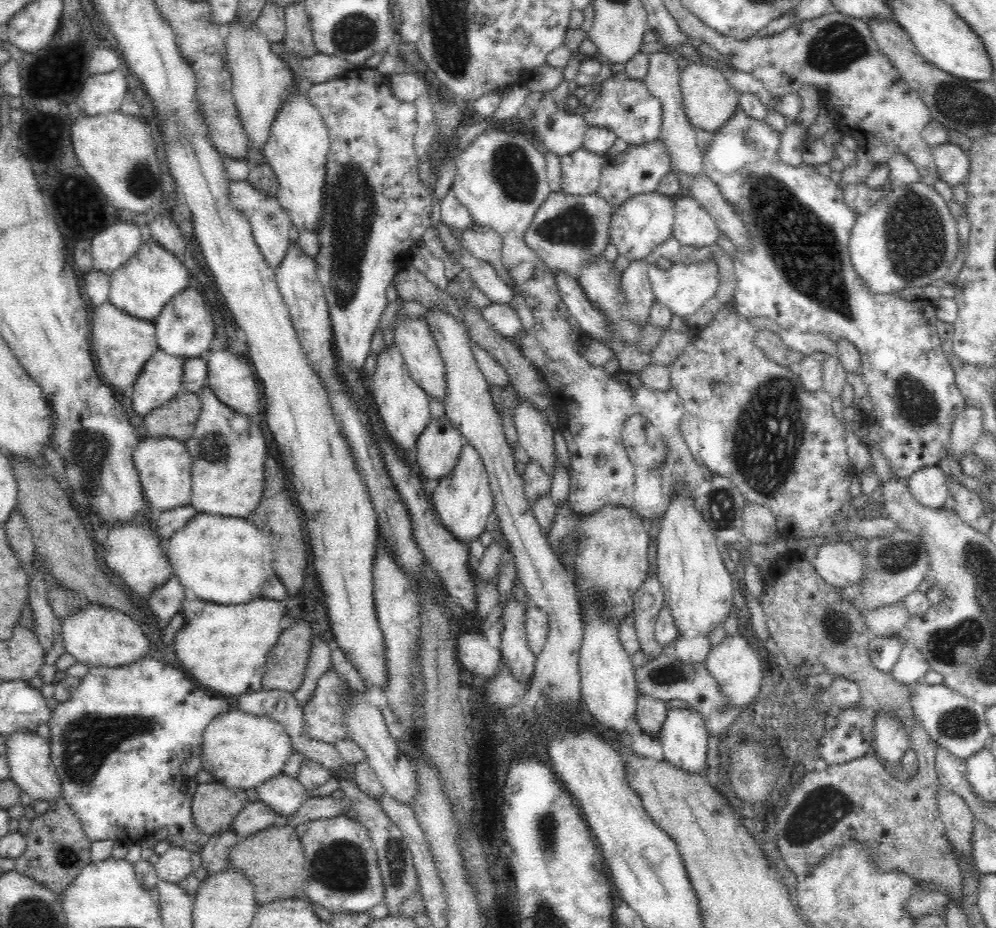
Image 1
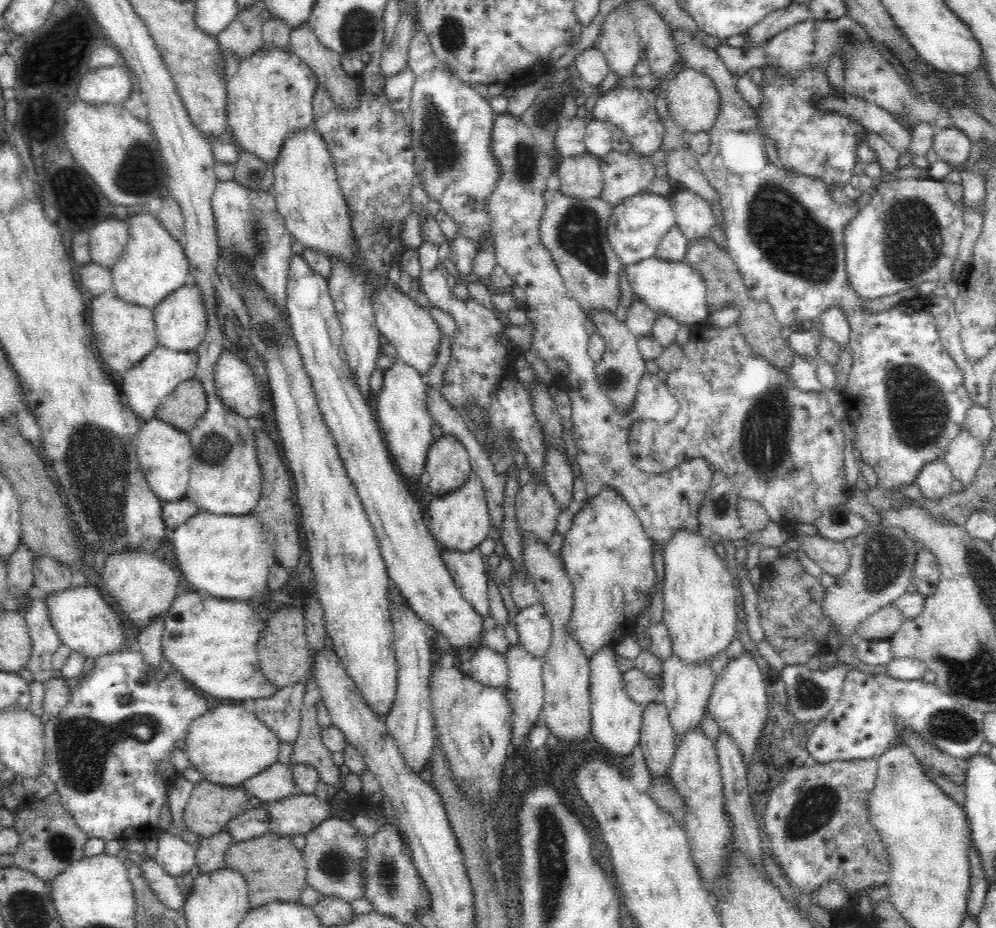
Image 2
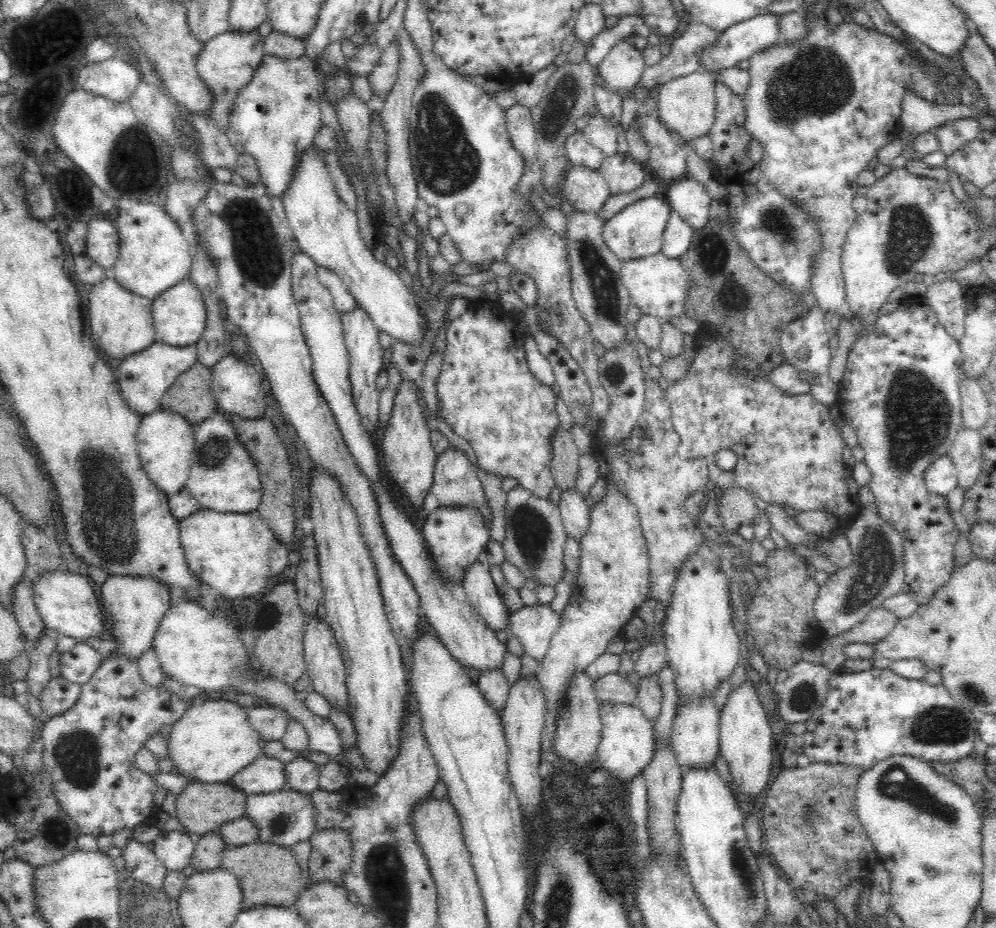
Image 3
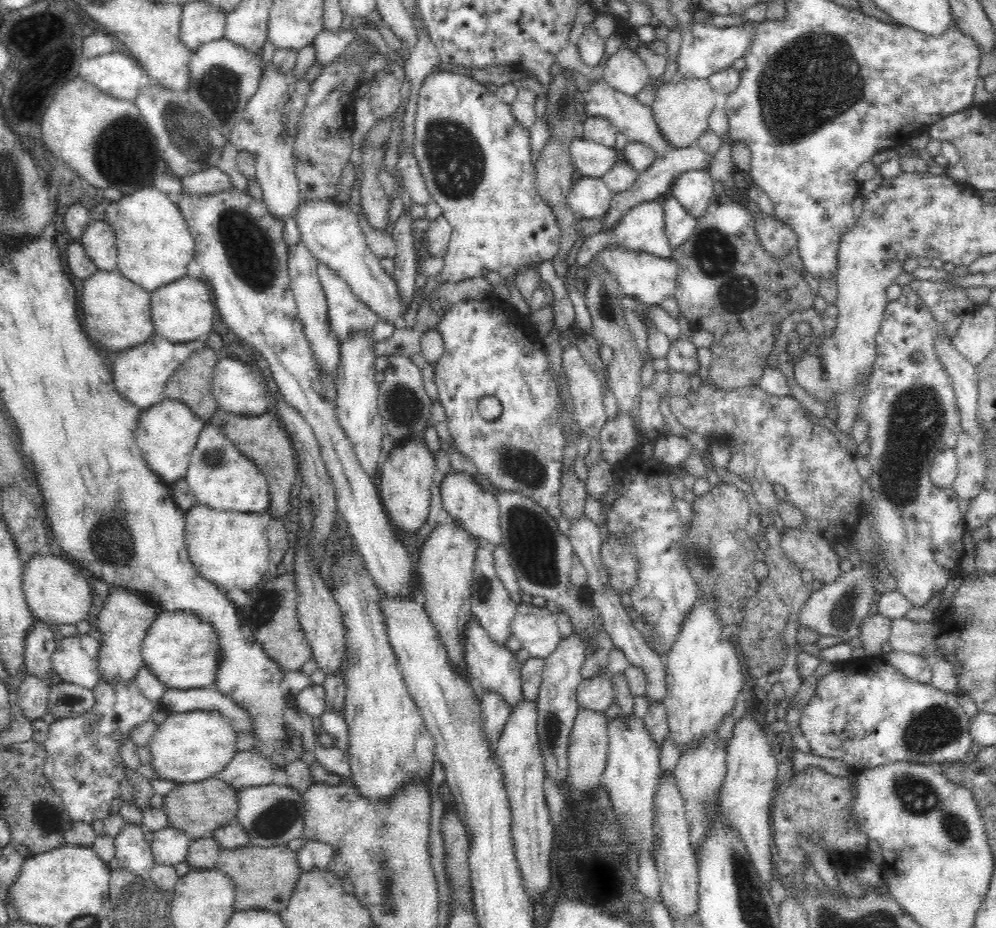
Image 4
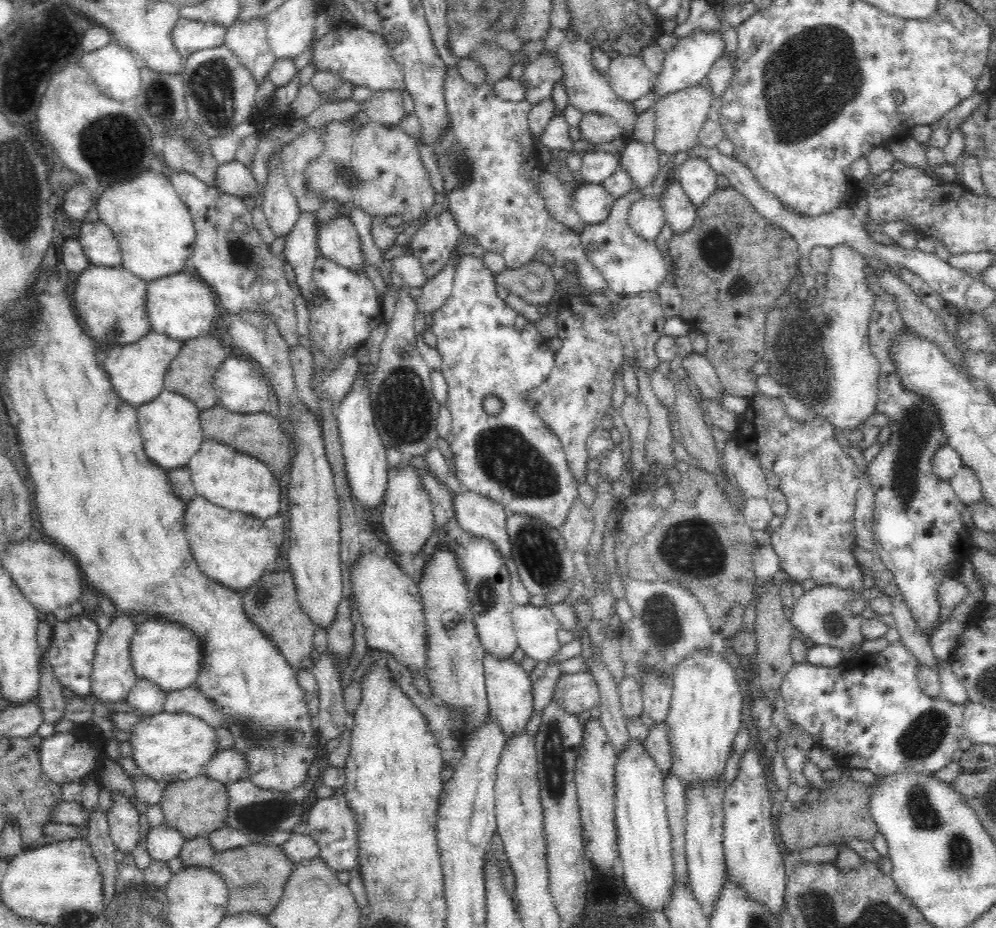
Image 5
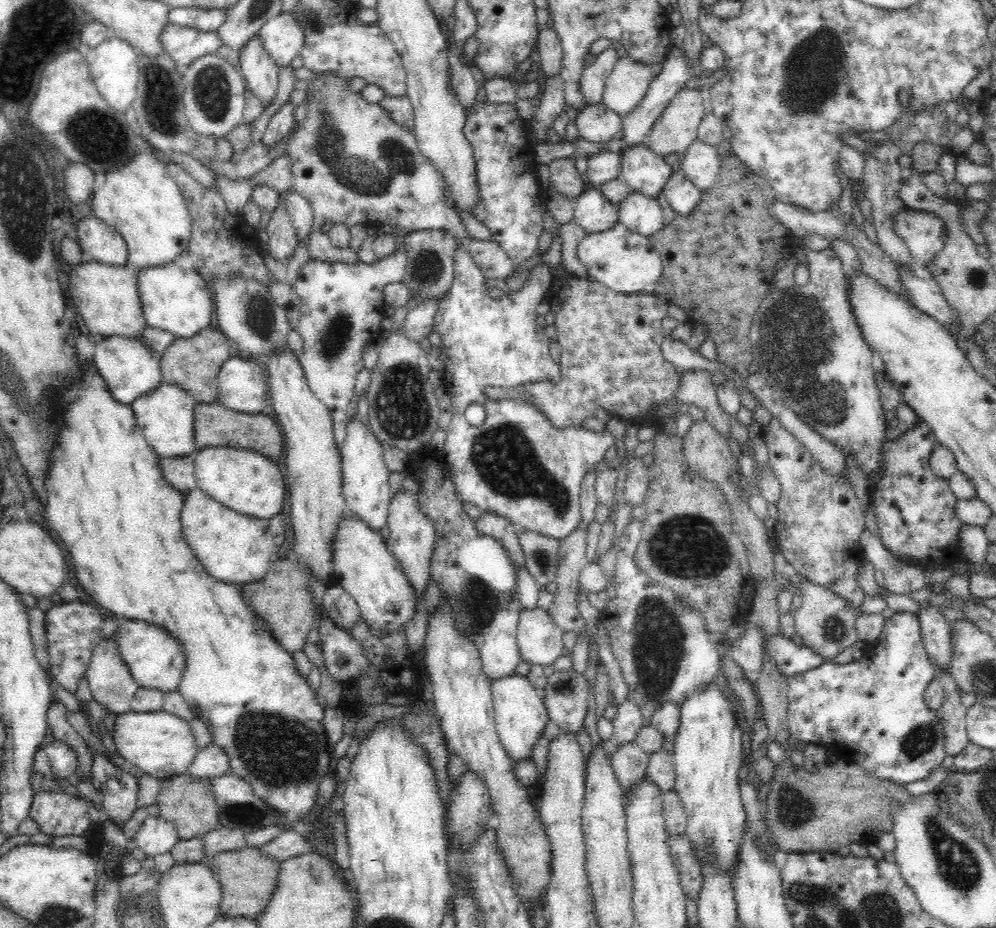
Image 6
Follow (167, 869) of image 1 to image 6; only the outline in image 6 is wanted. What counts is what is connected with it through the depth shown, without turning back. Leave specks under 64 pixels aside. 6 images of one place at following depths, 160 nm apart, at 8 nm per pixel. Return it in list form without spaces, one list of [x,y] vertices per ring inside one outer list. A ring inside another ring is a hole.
[[[147,817],[139,827],[134,839],[127,842],[126,848],[140,848],[146,856],[158,856],[171,852],[180,840],[176,827],[162,817]]]

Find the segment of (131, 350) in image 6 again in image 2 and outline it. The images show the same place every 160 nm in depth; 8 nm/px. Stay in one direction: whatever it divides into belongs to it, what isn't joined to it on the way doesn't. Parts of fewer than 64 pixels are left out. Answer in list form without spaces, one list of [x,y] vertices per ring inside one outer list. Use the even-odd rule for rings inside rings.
[[[156,345],[156,348],[140,362],[132,366],[123,374],[122,394],[129,402],[129,407],[143,422],[154,418],[156,408],[181,382],[192,380],[195,377],[198,365],[198,351],[174,351]]]

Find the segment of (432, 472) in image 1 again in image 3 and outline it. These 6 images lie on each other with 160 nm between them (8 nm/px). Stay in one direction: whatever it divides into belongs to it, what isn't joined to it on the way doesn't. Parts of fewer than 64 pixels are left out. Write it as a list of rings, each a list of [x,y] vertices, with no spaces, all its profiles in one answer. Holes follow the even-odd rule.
[[[449,445],[436,456],[432,476],[432,492],[441,506],[466,506],[478,508],[491,525],[490,507],[476,476],[476,469],[464,451]]]

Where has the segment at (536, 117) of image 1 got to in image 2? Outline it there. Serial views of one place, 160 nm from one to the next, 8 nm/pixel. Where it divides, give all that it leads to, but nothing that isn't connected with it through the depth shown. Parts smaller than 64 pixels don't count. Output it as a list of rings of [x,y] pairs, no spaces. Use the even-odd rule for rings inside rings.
[[[578,116],[570,118],[568,124],[560,126],[554,136],[554,150],[558,158],[576,156],[586,151],[585,124],[586,119]]]

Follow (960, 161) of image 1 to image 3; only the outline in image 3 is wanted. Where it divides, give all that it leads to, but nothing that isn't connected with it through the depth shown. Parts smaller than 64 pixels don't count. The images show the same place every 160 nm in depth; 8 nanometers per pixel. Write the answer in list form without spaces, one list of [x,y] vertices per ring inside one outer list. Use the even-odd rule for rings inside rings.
[[[973,117],[950,121],[937,127],[933,132],[938,137],[939,150],[947,157],[972,142],[972,139],[977,137],[979,129],[978,122]]]

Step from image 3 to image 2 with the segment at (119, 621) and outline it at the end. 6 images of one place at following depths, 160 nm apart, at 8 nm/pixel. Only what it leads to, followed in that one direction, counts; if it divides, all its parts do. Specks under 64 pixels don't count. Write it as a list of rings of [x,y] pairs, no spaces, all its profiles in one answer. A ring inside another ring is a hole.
[[[125,549],[122,553],[111,553],[107,556],[105,566],[101,572],[101,579],[110,593],[110,596],[116,600],[120,612],[136,626],[148,626],[158,614],[167,613],[173,601],[178,596],[178,576],[174,570],[164,562],[159,552],[144,551],[142,549]]]

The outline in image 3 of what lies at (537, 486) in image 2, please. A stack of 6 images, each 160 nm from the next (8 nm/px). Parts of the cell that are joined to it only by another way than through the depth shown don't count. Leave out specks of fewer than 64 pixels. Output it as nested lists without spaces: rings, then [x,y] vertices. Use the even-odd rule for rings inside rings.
[[[517,485],[507,492],[505,524],[506,538],[502,544],[505,560],[518,568],[526,579],[554,587],[565,570],[563,552],[567,540],[559,507],[548,496],[534,496]]]

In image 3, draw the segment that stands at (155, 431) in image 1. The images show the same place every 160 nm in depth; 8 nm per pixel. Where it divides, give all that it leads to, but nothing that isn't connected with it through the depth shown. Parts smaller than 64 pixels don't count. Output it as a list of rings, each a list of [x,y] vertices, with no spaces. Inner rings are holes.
[[[196,361],[170,385],[161,408],[180,414],[193,426],[212,416],[218,408],[211,391],[211,370]]]

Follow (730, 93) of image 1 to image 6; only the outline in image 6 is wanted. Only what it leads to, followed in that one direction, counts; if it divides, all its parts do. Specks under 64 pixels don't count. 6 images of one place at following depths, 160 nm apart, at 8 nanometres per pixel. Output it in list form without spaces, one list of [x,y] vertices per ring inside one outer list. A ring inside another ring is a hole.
[[[680,90],[652,126],[647,140],[650,150],[661,157],[685,153],[697,139],[706,102],[706,94],[698,90]]]

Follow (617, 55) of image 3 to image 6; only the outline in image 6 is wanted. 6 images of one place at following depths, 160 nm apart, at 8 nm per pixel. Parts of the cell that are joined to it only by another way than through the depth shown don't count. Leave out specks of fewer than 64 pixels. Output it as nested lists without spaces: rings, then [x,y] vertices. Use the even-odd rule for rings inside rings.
[[[624,55],[606,80],[602,102],[618,115],[626,116],[640,104],[654,78],[651,67]]]

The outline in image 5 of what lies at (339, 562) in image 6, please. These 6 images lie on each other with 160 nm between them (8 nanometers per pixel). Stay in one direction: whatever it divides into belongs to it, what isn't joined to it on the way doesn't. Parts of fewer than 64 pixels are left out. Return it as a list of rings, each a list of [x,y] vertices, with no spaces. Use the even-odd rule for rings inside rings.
[[[379,550],[379,551],[373,551],[373,552],[368,552],[370,554],[362,554],[362,556],[360,556],[360,558],[357,559],[357,561],[355,562],[354,566],[352,566],[352,578],[351,578],[351,593],[354,593],[354,600],[356,600],[356,604],[358,605],[358,611],[360,611],[360,618],[362,618],[362,622],[364,625],[364,630],[365,630],[365,637],[367,640],[367,646],[368,647],[373,647],[375,650],[381,651],[385,654],[391,654],[399,663],[401,663],[404,667],[406,667],[406,669],[408,669],[408,671],[412,674],[413,676],[424,676],[425,678],[427,678],[427,680],[429,680],[430,683],[430,679],[428,679],[428,663],[427,663],[427,626],[426,626],[426,619],[425,619],[425,614],[423,613],[423,601],[420,595],[420,590],[418,588],[418,585],[416,583],[414,583],[414,581],[412,581],[412,578],[409,578],[402,570],[401,566],[399,564],[397,564],[397,562],[395,562],[392,558],[390,558],[390,556],[388,555],[384,555],[384,553]]]

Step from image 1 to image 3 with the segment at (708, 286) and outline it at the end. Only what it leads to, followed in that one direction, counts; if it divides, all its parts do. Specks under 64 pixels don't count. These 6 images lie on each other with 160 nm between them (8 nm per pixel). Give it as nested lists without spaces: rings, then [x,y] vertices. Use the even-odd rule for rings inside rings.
[[[660,251],[647,257],[623,261],[621,277],[631,302],[636,304],[643,314],[658,317],[661,322],[670,321],[685,314],[691,276],[680,259],[668,258]]]

